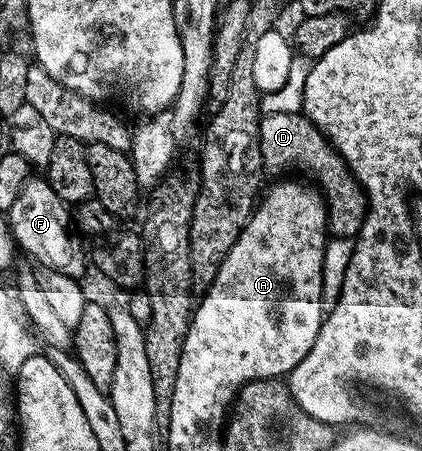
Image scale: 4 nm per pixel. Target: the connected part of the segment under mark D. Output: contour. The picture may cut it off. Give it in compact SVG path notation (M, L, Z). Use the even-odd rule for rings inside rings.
M302 111L295 113L267 114L259 121L259 149L263 155L264 169L300 168L308 172L327 205L327 226L332 237L354 241L367 217L367 196L347 169L347 163L326 140L321 130Z

